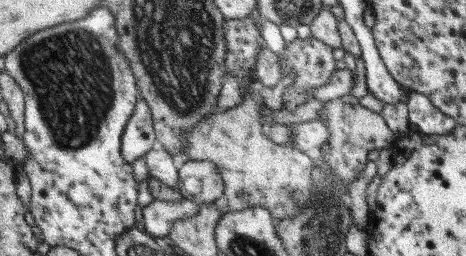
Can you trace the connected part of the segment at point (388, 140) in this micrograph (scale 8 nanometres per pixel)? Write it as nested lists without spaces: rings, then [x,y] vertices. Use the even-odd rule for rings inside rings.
[[[349,94],[327,102],[318,119],[326,122],[330,131],[332,131],[330,141],[319,147],[320,158],[324,159],[328,166],[334,170],[334,173],[342,178],[346,190],[348,190],[348,186],[353,179],[358,178],[359,175],[362,176],[370,151],[390,148],[397,139],[396,133],[390,128],[382,113],[374,112],[362,106],[358,98]]]

